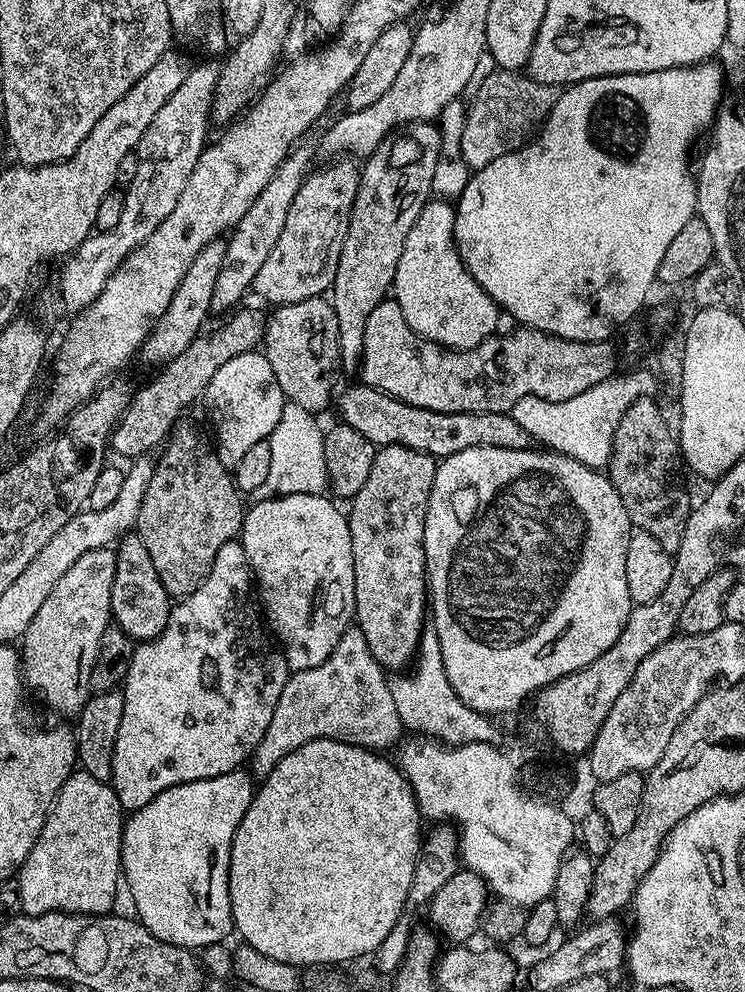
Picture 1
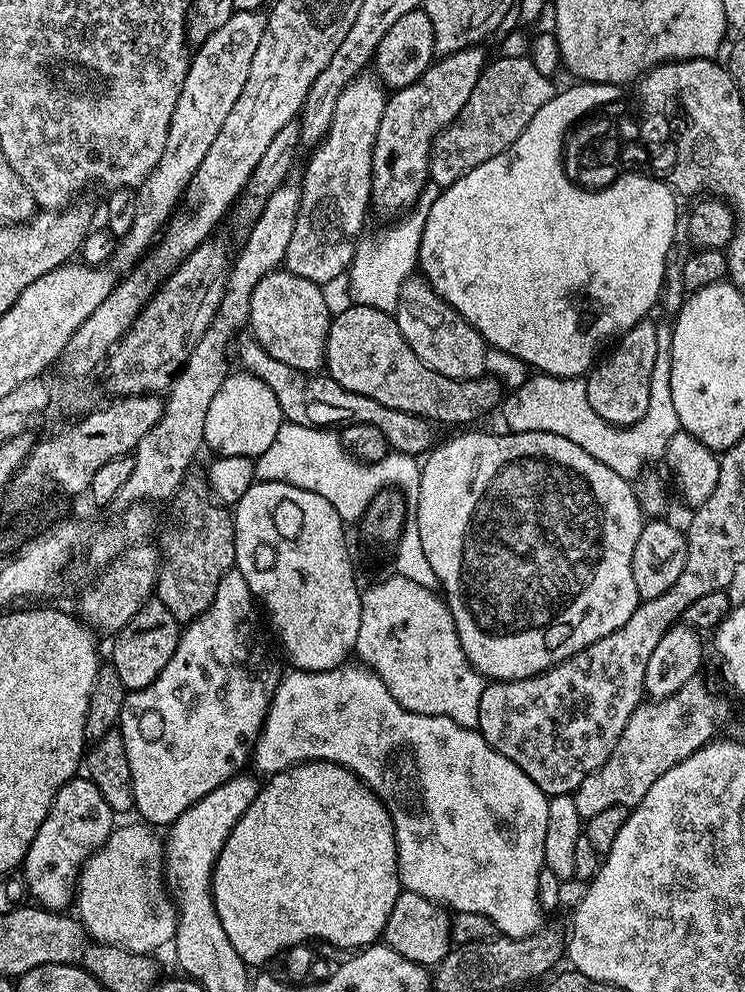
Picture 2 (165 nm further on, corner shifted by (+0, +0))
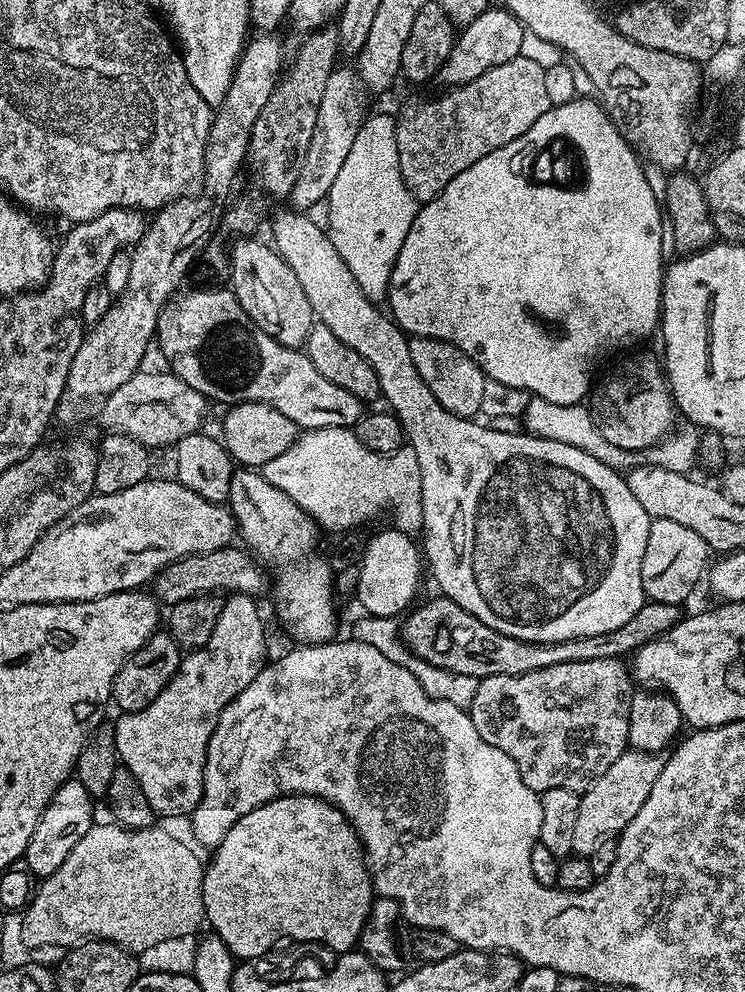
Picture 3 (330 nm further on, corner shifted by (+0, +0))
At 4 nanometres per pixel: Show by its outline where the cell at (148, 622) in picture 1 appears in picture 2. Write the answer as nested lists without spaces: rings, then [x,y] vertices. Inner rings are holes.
[[[147,600],[140,607],[138,614],[134,614],[134,618],[130,618],[130,622],[115,633],[113,640],[116,641],[112,644],[110,666],[118,670],[124,689],[128,692],[142,690],[150,686],[162,670],[166,670],[166,662],[170,662],[170,658],[174,658],[174,650],[178,650],[181,631],[182,625],[176,621],[174,614],[170,614],[170,610],[166,610],[166,606],[162,606],[160,600]]]

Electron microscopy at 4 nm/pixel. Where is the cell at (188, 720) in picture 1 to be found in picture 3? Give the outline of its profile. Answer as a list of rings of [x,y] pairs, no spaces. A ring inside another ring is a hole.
[[[232,594],[224,600],[224,609],[218,618],[218,626],[214,626],[214,634],[210,634],[210,642],[206,642],[206,646],[201,648],[191,649],[181,659],[180,669],[175,672],[170,678],[170,682],[162,690],[162,694],[158,694],[158,698],[154,698],[154,702],[150,702],[150,706],[146,706],[137,712],[123,713],[119,718],[120,721],[115,721],[116,729],[116,754],[119,763],[123,767],[130,770],[130,774],[134,774],[134,778],[138,778],[138,786],[142,786],[142,794],[146,794],[146,802],[150,802],[150,806],[156,811],[157,817],[164,816],[184,816],[187,817],[197,806],[202,798],[202,786],[204,785],[204,767],[206,766],[206,754],[210,746],[210,738],[216,729],[218,718],[222,714],[224,707],[229,704],[234,698],[238,698],[238,694],[242,694],[242,690],[246,690],[246,686],[250,686],[250,682],[254,682],[254,678],[258,678],[258,674],[264,668],[268,648],[264,645],[264,624],[260,621],[260,608],[255,599],[250,596],[241,596]]]

